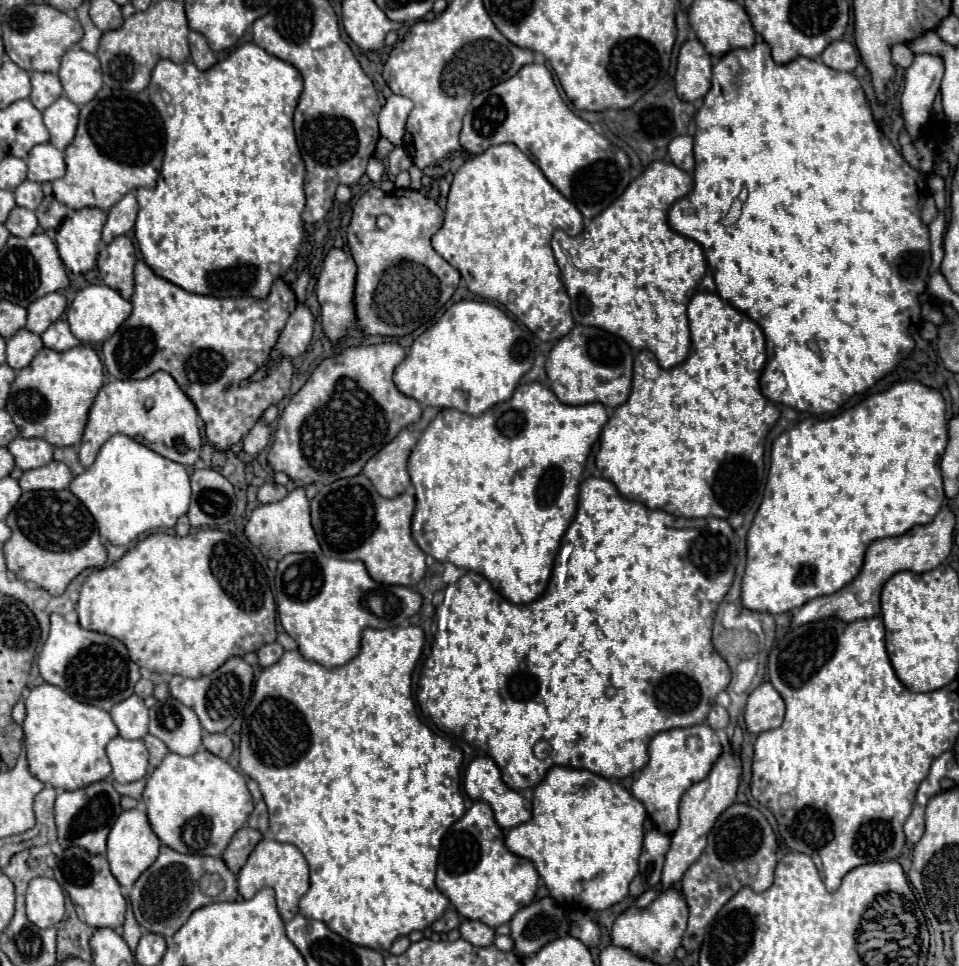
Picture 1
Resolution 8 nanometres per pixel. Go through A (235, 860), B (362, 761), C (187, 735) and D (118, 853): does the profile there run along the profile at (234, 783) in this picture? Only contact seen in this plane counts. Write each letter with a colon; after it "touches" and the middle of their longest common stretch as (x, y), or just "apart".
A: touches (230, 839)
B: touches (241, 771)
C: touches (185, 755)
D: touches (150, 826)

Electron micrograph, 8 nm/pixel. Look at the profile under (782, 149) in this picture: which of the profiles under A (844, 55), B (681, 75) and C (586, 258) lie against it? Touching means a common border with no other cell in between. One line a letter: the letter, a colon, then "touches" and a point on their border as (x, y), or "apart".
A: touches (832, 67)
B: touches (711, 82)
C: touches (681, 233)

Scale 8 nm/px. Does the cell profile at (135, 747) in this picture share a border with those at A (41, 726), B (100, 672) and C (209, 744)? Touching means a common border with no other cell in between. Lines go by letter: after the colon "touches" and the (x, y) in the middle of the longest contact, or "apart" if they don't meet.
A: touches (107, 757)
B: apart
C: apart

